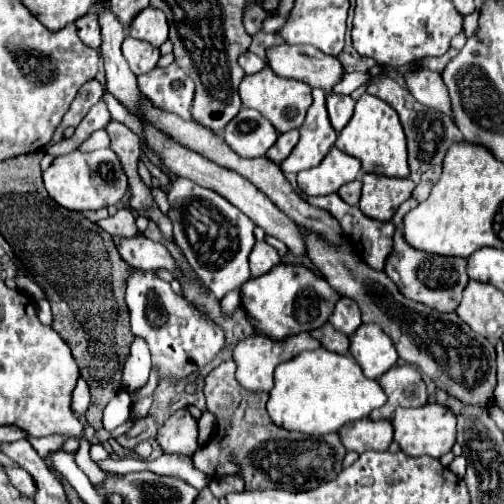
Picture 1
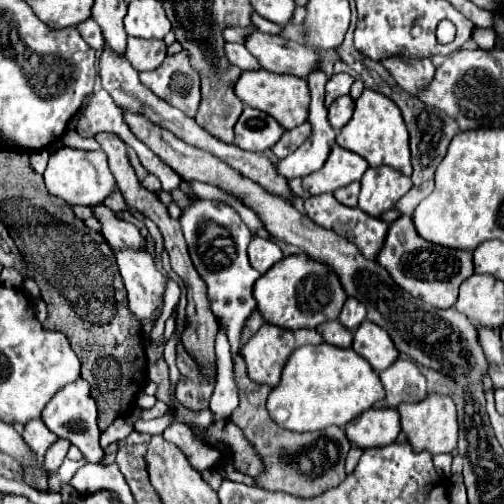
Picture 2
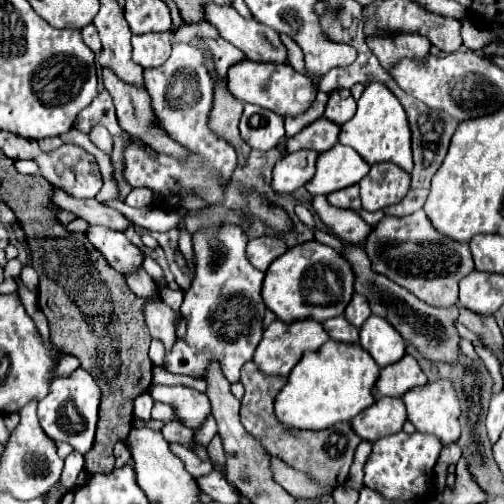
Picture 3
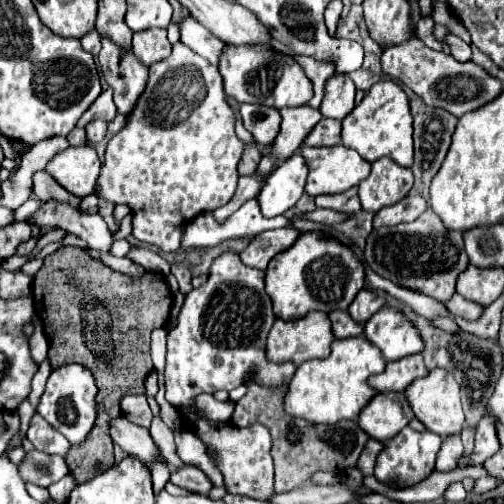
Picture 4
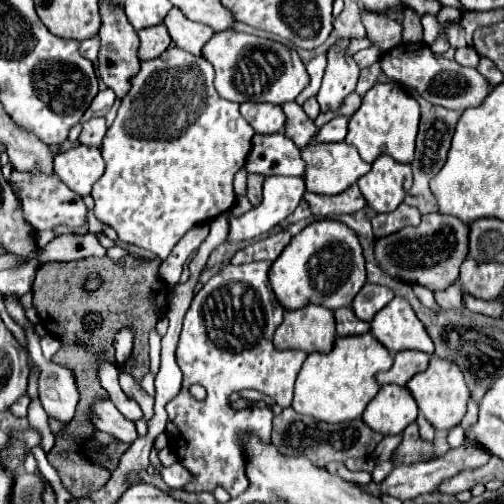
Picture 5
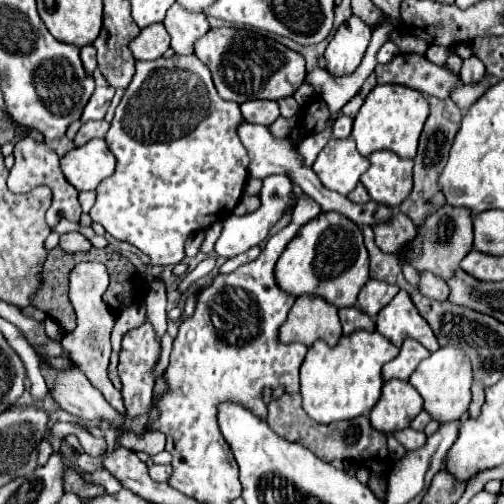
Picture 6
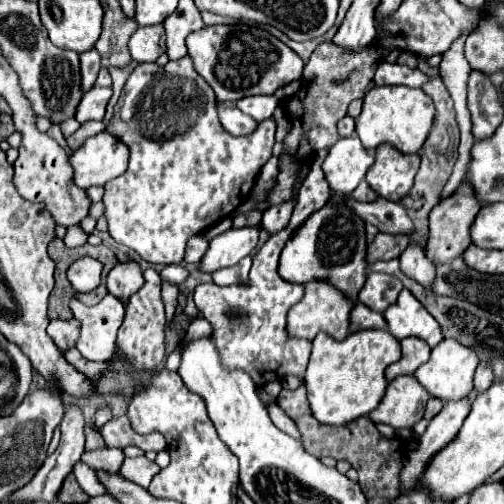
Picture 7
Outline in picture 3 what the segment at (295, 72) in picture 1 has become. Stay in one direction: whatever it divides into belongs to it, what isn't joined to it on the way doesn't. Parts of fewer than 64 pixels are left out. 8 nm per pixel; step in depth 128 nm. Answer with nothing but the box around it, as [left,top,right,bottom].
[204,4,286,62]

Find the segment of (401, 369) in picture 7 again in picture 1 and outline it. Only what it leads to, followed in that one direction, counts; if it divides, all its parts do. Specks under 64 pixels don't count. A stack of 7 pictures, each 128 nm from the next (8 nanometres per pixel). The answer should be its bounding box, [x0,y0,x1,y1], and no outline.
[370,366,426,420]

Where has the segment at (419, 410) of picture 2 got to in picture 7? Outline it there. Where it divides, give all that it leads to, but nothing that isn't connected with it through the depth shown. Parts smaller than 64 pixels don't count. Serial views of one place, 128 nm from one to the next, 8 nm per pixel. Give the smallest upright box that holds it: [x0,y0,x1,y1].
[414,338,478,402]

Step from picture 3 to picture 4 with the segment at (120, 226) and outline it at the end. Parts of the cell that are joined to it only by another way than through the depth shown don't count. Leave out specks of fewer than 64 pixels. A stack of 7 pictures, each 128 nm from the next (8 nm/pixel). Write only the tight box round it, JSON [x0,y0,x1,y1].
[32,170,80,206]

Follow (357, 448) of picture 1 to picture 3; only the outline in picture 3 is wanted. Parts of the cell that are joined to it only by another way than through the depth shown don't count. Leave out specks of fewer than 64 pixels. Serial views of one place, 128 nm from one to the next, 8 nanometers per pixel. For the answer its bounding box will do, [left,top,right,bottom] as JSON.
[352,398,406,442]

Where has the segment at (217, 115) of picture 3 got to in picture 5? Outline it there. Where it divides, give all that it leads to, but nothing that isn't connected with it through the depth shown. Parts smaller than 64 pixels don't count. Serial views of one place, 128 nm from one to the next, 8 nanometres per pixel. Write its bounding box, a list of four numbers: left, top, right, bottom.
[248,174,264,206]

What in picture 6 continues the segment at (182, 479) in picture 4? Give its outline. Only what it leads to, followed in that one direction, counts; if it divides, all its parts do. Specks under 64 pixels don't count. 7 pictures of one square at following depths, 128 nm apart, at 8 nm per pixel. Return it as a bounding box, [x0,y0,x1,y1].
[148,464,172,482]

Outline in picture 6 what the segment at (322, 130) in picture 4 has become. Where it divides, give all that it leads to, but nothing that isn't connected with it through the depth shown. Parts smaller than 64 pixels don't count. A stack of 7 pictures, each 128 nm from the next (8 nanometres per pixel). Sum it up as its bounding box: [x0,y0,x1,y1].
[332,114,352,138]

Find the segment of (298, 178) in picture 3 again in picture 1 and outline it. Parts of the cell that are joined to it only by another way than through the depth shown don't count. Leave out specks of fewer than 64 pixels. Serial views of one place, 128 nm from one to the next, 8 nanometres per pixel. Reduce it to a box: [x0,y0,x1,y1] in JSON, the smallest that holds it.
[280,88,336,172]

